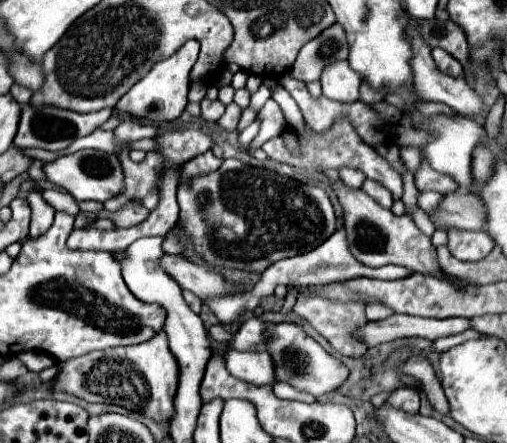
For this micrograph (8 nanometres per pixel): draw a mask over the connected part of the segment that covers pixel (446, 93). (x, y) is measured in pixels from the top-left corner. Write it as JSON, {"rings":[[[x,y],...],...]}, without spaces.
{"rings":[[[408,16],[408,26],[406,26],[406,38],[410,40],[410,46],[412,46],[412,74],[414,74],[414,88],[416,88],[416,94],[426,100],[426,102],[444,102],[448,104],[450,108],[454,108],[458,114],[462,116],[468,116],[468,114],[478,114],[482,110],[482,100],[478,98],[478,94],[474,92],[474,88],[470,88],[466,84],[464,78],[450,78],[446,74],[442,74],[434,60],[432,60],[432,48],[428,48],[428,44],[424,44],[422,36],[420,36],[420,24],[416,18]]]}

